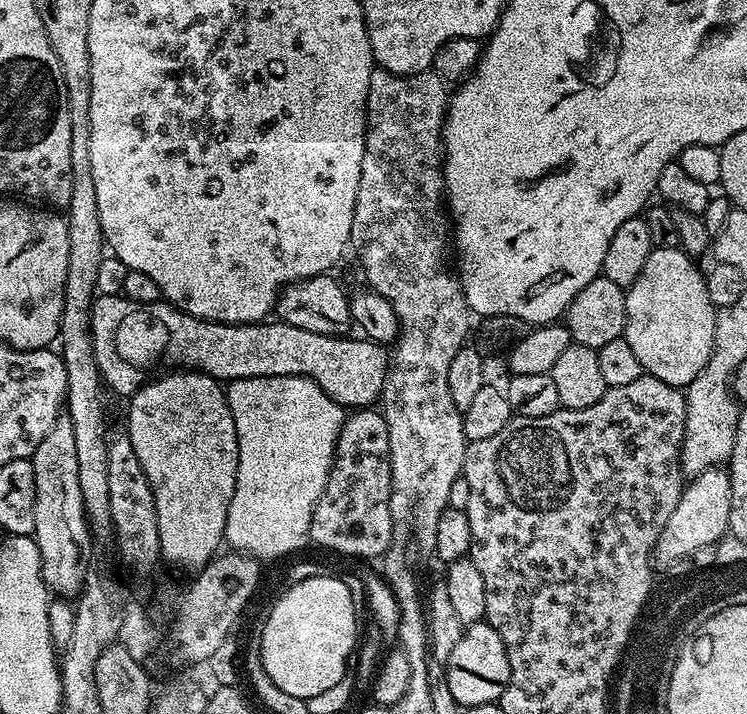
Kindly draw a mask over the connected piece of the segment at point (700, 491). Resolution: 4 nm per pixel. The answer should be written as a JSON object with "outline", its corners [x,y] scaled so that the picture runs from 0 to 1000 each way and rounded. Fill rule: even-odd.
{"outline":[[[960,653],[925,668],[910,690],[908,709],[902,709],[902,720],[892,725],[892,737],[886,737],[886,748],[881,748],[873,768],[874,786],[894,798],[909,784],[940,773],[942,765],[963,762],[975,745],[979,713],[977,669],[968,654]]]}

